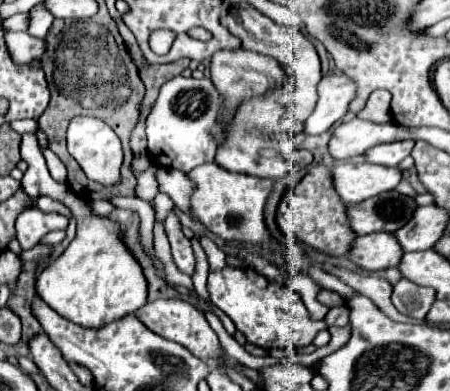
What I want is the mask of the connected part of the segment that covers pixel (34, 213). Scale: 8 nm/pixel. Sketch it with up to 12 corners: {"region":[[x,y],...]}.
{"region":[[32,207],[16,219],[16,239],[32,249],[66,217]]}

